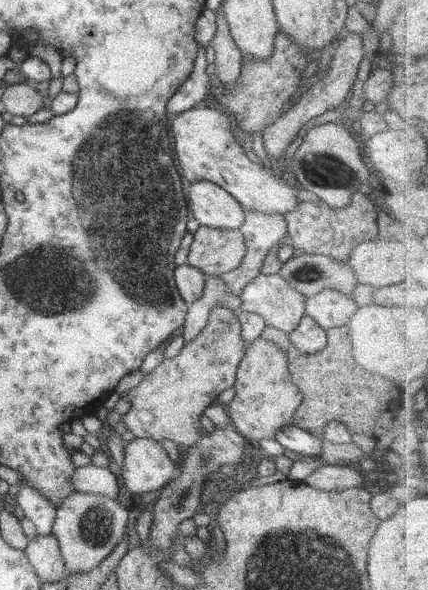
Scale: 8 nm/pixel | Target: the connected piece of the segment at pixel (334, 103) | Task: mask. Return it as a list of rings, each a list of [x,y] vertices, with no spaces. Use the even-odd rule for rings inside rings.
[[[347,31],[343,33],[324,79],[312,84],[296,104],[290,107],[278,120],[263,129],[258,143],[266,149],[266,155],[280,157],[280,153],[284,153],[288,149],[288,145],[294,141],[295,135],[307,121],[321,115],[324,116],[328,111],[337,108],[348,97],[350,89],[353,88],[359,65],[364,59],[362,35]]]

